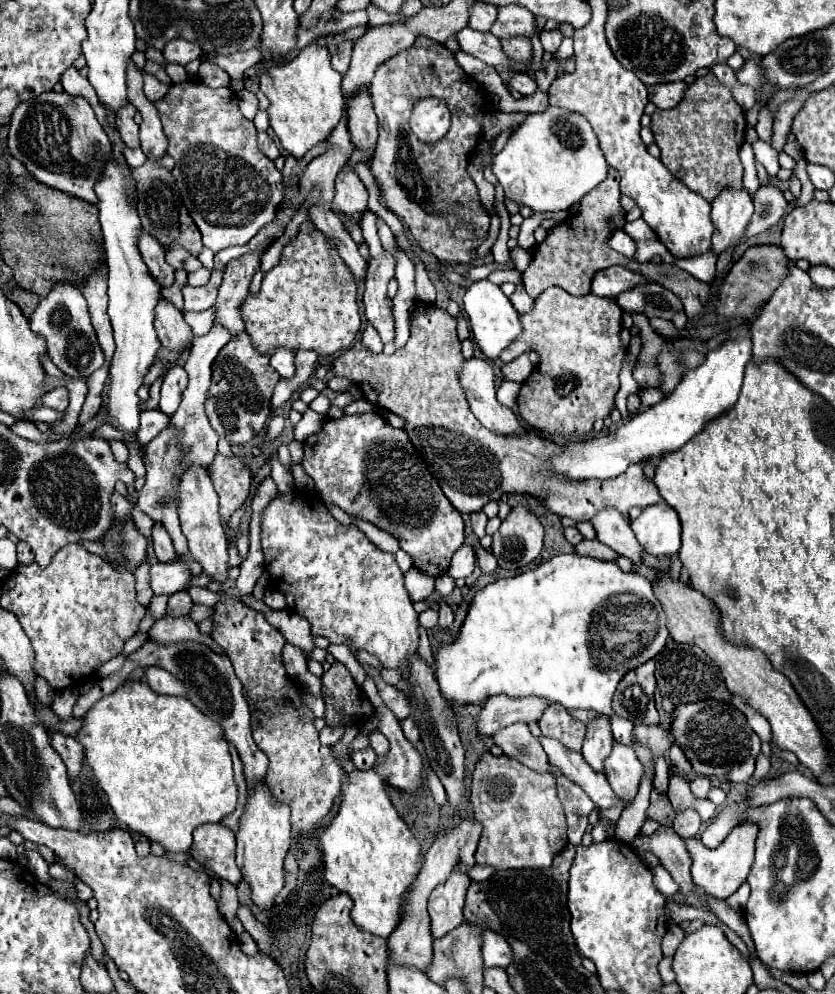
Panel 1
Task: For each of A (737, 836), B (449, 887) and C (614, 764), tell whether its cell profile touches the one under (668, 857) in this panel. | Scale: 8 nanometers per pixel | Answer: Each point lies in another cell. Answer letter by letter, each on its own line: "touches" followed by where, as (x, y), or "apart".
A: touches (690, 862)
B: apart
C: apart

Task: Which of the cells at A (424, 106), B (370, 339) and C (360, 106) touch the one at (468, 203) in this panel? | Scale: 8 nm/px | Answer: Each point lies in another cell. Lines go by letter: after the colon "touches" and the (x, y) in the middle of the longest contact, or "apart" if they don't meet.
A: touches (410, 118)
B: apart
C: touches (377, 122)

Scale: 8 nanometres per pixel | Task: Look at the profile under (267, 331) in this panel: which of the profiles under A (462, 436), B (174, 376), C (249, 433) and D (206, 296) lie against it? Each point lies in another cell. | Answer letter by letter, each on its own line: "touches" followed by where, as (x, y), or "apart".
A: touches (348, 348)
B: apart
C: touches (253, 346)
D: apart

